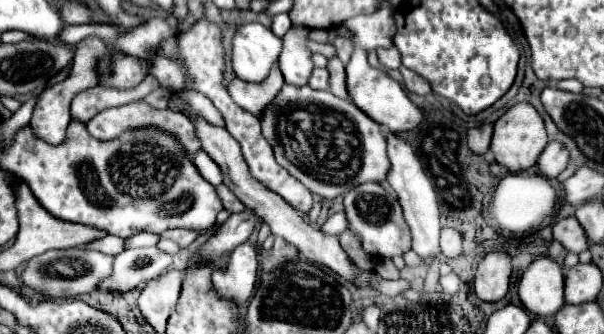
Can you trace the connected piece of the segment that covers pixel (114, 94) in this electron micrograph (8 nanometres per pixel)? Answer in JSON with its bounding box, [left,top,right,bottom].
[71,75,159,123]

